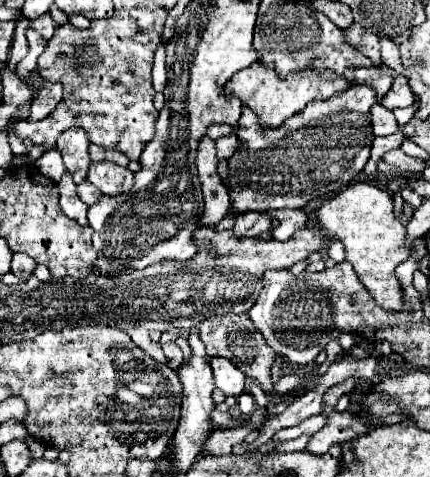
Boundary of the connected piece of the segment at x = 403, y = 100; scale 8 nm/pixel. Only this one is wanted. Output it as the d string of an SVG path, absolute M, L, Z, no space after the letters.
M380 65L380 69L382 69L384 73L386 73L386 71L390 71L390 73L392 73L392 77L394 77L392 89L382 97L382 101L380 101L380 103L382 103L386 109L412 107L412 105L414 105L414 93L410 91L406 77L404 77L404 75L400 75L400 73L396 73L396 71L392 71L392 69L390 69L390 67L386 67L386 65Z

